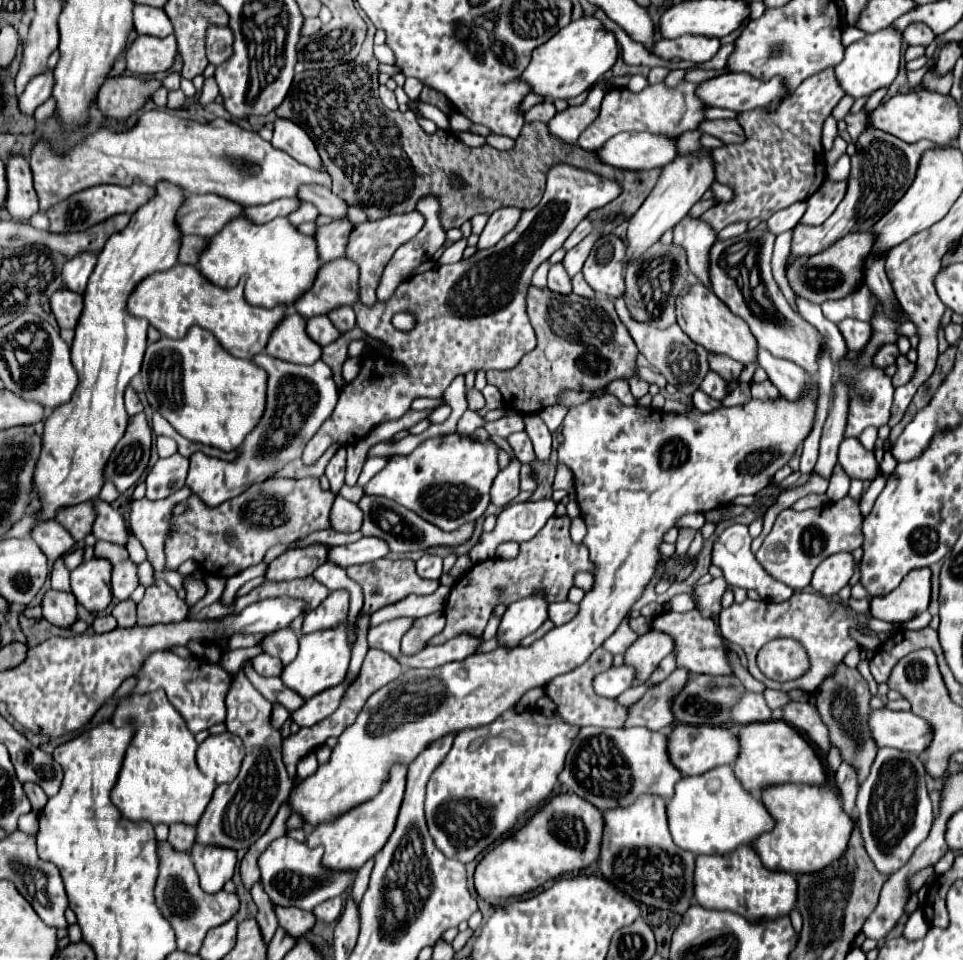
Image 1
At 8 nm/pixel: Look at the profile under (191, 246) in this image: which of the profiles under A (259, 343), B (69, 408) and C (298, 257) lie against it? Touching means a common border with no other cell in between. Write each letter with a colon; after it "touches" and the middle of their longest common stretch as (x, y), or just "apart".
A: touches (186, 263)
B: touches (177, 249)
C: touches (200, 251)

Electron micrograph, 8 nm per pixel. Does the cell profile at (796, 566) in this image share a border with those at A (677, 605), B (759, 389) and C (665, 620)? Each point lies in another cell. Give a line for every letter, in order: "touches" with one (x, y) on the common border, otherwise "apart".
A: apart
B: apart
C: apart

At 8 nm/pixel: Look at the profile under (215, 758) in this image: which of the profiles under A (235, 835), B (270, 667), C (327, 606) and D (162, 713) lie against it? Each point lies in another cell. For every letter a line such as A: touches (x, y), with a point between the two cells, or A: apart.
A: touches (242, 759)
B: apart
C: apart
D: touches (201, 770)

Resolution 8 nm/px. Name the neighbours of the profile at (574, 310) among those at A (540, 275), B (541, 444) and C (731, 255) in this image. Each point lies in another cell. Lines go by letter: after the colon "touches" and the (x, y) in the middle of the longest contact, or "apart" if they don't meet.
A: touches (538, 286)
B: touches (530, 414)
C: apart

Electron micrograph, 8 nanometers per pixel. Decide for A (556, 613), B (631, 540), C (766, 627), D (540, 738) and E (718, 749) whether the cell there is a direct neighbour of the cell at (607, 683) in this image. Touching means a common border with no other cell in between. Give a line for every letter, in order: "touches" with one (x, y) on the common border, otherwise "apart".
A: apart
B: apart
C: apart
D: apart
E: apart

